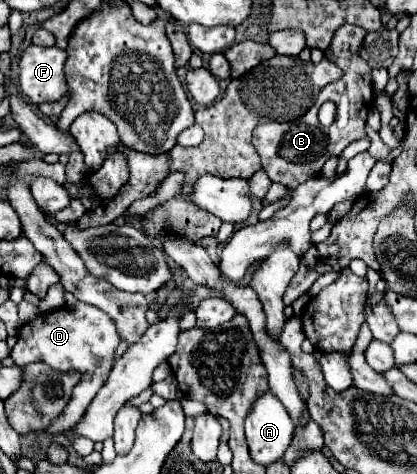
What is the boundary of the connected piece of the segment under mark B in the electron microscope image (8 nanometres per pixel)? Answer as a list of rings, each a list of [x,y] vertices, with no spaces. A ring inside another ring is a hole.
[[[344,25],[334,33],[334,39],[326,49],[326,57],[344,71],[344,77],[340,81],[326,85],[316,105],[304,117],[288,123],[266,123],[254,129],[252,145],[256,147],[262,159],[262,169],[268,173],[268,177],[274,183],[282,183],[284,187],[294,189],[296,185],[312,177],[318,177],[326,159],[338,157],[352,141],[362,139],[366,135],[364,125],[366,125],[368,109],[372,107],[374,101],[374,89],[370,75],[372,69],[368,67],[368,63],[360,59],[362,37],[364,37],[364,29],[356,25]],[[326,99],[336,103],[336,119],[330,127],[322,127],[318,121],[318,109],[322,103],[326,103]]]

